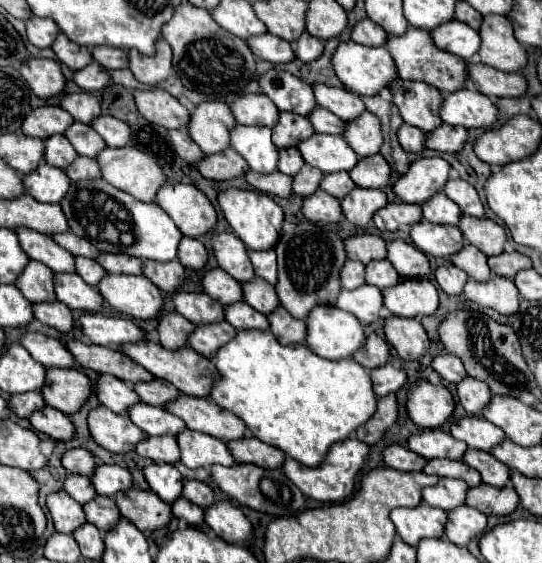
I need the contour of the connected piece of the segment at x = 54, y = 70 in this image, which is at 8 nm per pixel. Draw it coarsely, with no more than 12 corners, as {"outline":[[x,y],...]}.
{"outline":[[29,58],[19,72],[39,98],[65,88],[55,60]]}

